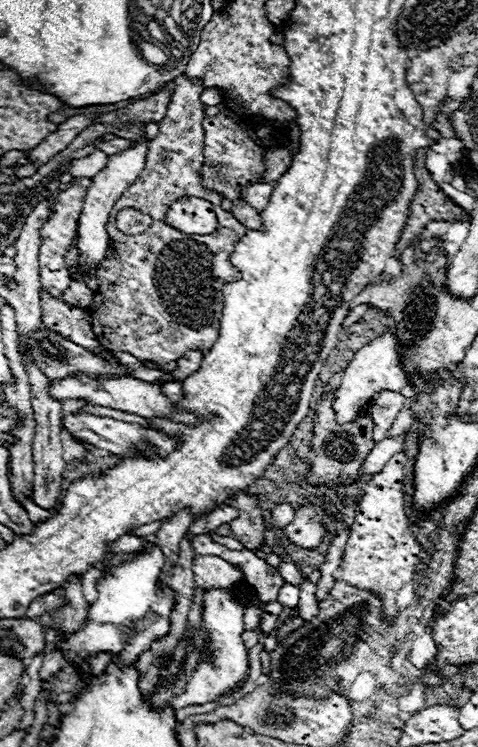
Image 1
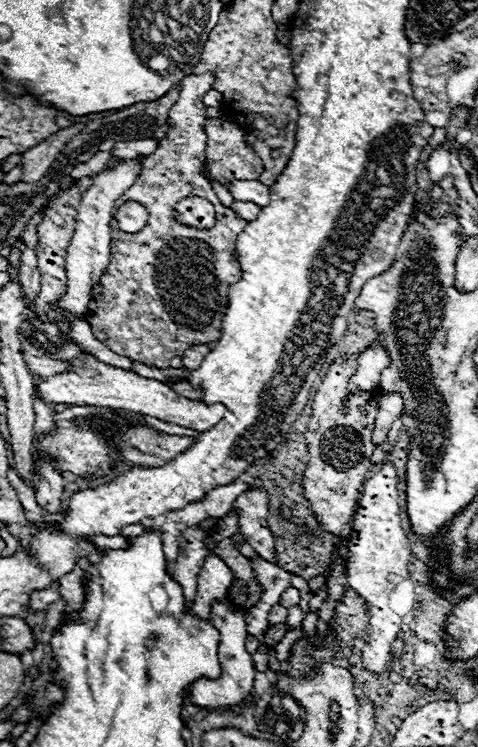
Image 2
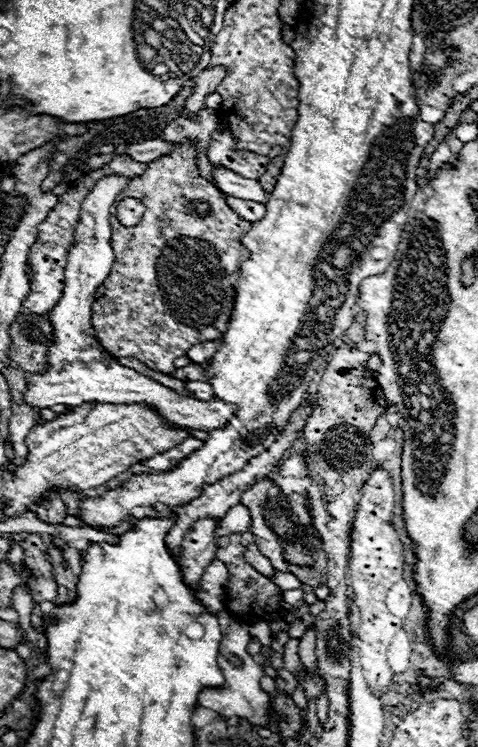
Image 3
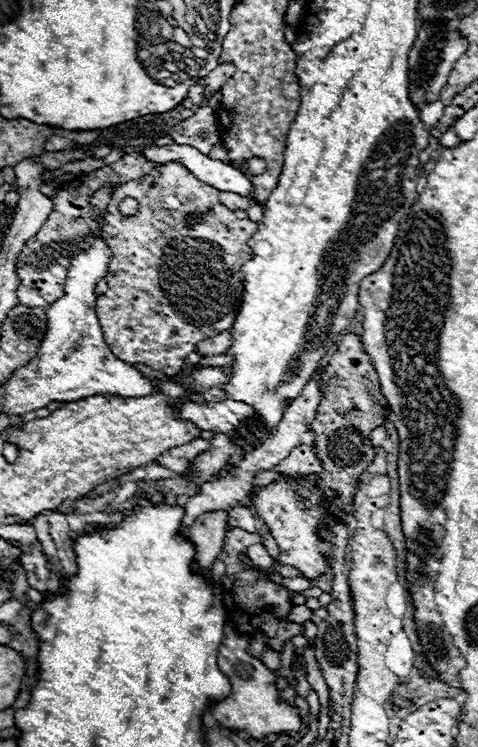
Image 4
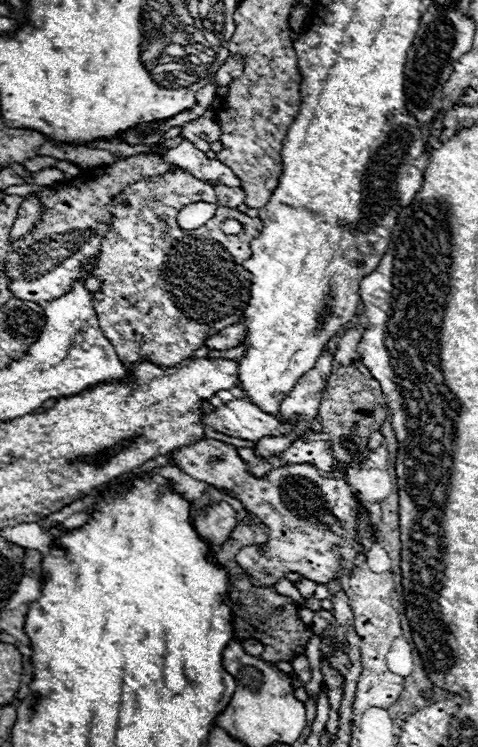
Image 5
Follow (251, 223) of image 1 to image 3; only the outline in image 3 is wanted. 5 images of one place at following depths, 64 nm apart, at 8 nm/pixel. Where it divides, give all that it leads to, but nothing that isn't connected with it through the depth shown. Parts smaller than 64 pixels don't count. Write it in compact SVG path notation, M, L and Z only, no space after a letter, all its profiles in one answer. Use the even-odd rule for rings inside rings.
M226 196L226 204L228 204L238 216L242 216L242 218L248 220L248 222L260 220L260 218L264 216L264 212L266 212L264 204L252 202L252 200L240 200L240 198L234 198L234 196Z

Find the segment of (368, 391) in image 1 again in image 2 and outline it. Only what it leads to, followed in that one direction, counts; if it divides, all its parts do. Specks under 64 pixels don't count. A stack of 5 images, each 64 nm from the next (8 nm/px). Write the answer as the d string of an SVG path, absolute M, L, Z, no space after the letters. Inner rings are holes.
M382 346L366 350L358 356L358 370L350 380L352 390L372 390L380 388L380 372L388 366L388 356Z

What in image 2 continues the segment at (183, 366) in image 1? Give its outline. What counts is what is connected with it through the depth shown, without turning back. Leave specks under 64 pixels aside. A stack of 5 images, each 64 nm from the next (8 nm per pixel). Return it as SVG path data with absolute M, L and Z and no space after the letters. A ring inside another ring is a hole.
M200 344L200 346L192 346L192 348L188 348L188 352L184 352L184 356L182 356L182 360L184 360L184 368L188 368L188 370L196 370L196 368L202 364L202 360L208 356L210 350L212 350L212 348L210 348L208 344Z

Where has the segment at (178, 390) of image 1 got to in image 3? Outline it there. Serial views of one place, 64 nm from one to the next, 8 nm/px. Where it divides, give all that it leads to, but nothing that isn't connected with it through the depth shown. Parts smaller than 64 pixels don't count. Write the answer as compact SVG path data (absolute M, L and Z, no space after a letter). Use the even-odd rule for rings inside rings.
M188 382L188 388L194 392L196 398L200 400L214 400L214 392L212 392L212 386L206 384L206 382Z

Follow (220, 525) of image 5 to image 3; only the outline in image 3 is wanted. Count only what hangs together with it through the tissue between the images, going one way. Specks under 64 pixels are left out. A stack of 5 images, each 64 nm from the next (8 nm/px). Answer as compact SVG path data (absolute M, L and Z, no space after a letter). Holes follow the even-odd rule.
M200 518L186 532L180 546L180 566L184 570L184 580L192 586L198 584L206 566L216 558L216 530L220 518Z

